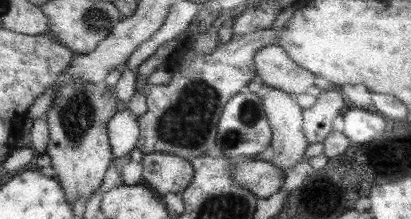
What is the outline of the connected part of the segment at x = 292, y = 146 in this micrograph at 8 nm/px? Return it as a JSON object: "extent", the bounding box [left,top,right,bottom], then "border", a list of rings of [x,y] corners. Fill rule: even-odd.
{"extent":[263,86,311,171],"border":[[[268,86],[268,90],[263,104],[273,129],[269,160],[288,171],[307,159],[306,149],[311,144],[303,128],[303,108],[294,95],[275,87]]]}

